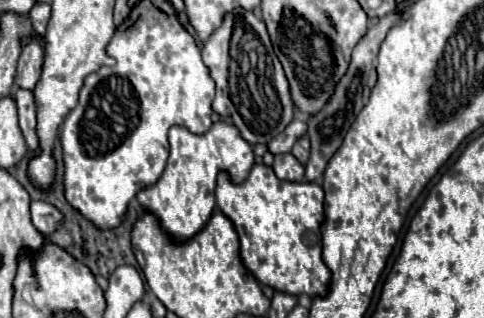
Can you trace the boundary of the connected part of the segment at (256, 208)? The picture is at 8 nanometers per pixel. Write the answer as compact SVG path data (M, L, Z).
M253 165L249 171L249 177L241 185L233 185L225 173L219 175L217 189L215 189L215 201L219 211L233 223L239 243L241 243L241 261L243 267L263 285L273 287L279 293L289 295L309 295L325 297L329 291L329 279L331 271L321 259L321 225L325 221L323 213L323 189L315 183L291 183L281 181L275 177L271 167L265 165Z

